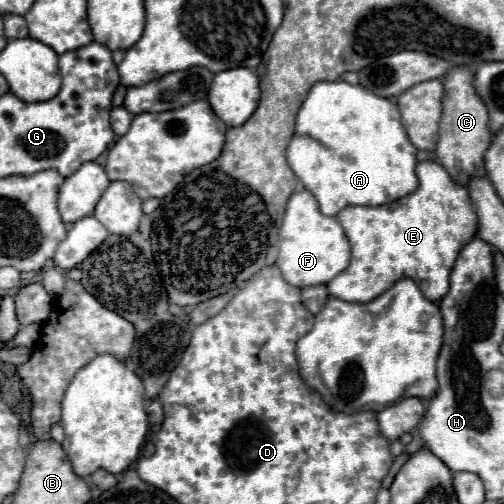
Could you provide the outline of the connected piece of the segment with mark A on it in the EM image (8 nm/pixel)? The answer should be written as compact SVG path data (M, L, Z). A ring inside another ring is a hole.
M336 80L318 82L308 92L288 144L288 164L304 188L316 196L320 210L326 216L336 216L352 204L382 206L414 192L418 186L414 174L416 152L392 100L376 96L360 84L352 86ZM338 152L350 152L350 158Z

